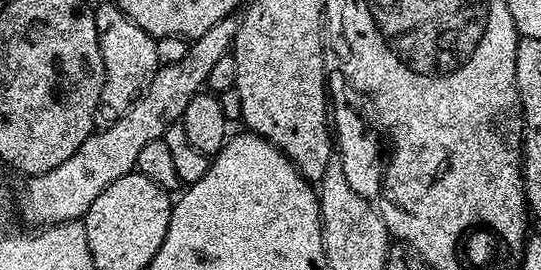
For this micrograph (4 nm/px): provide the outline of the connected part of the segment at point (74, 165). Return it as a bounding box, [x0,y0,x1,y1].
[19,16,238,228]

